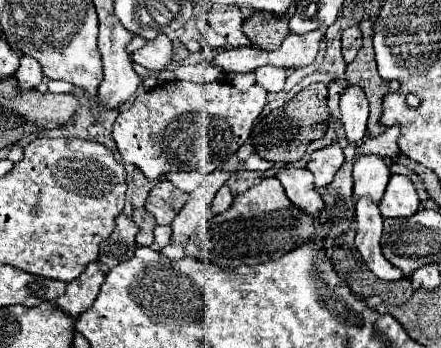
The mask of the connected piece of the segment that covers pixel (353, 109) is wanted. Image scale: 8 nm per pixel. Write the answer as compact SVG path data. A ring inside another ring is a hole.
M348 85L340 97L342 125L346 129L346 139L350 143L360 143L366 137L368 119L368 99L358 85Z

